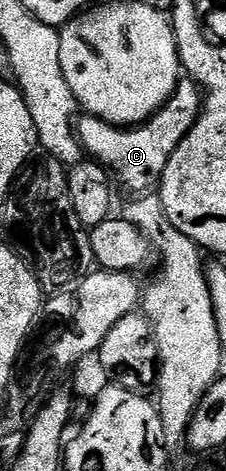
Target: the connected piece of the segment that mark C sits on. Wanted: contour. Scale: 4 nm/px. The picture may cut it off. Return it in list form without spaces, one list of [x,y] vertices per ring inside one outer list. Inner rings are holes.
[[[183,76],[167,103],[146,122],[124,128],[113,126],[100,118],[83,116],[77,122],[77,137],[84,151],[100,166],[110,171],[118,185],[120,182],[125,189],[132,190],[132,195],[139,196],[150,191],[147,190],[150,186],[151,189],[158,187],[163,181],[163,169],[169,156],[173,156],[177,144],[181,144],[181,140],[185,140],[185,136],[194,128],[200,113],[200,87]]]

